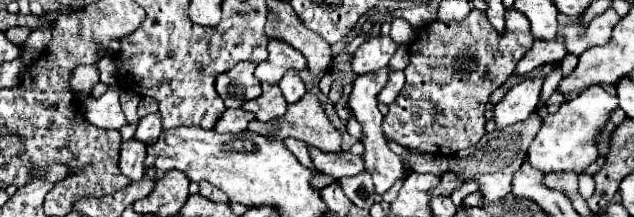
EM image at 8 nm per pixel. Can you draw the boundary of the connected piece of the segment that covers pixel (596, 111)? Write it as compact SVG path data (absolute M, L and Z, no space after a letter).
M600 86L588 88L576 100L562 102L560 110L548 114L542 122L540 132L532 140L528 148L528 162L532 168L538 168L544 174L550 172L576 172L578 176L586 172L586 168L596 162L600 156L596 136L604 130L610 114L618 108L618 98L606 94Z

